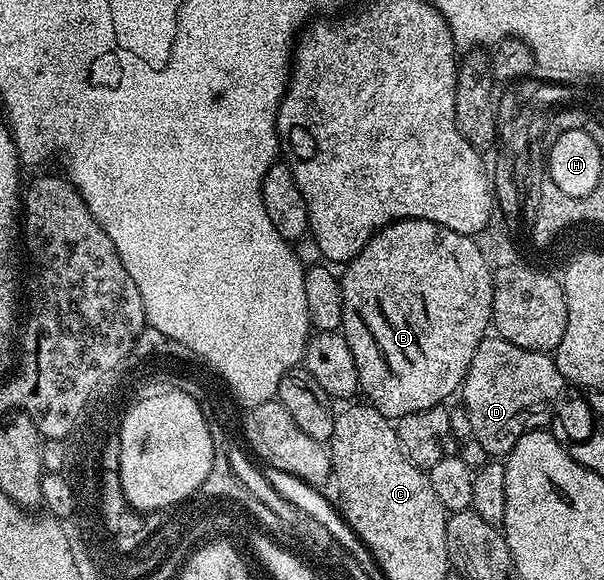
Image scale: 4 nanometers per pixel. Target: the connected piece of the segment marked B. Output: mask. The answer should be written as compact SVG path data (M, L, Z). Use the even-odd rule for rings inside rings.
M401 219L398 223L389 223L383 230L375 232L358 255L349 260L344 268L345 275L340 276L343 293L343 321L340 332L351 349L351 357L355 357L360 394L365 394L371 406L389 420L396 421L407 413L419 413L423 409L442 406L448 395L458 394L471 365L471 357L475 357L475 349L479 349L481 340L486 338L493 322L493 271L489 264L490 260L480 251L480 245L474 236L455 233L455 229L447 229L435 221L426 219Z

